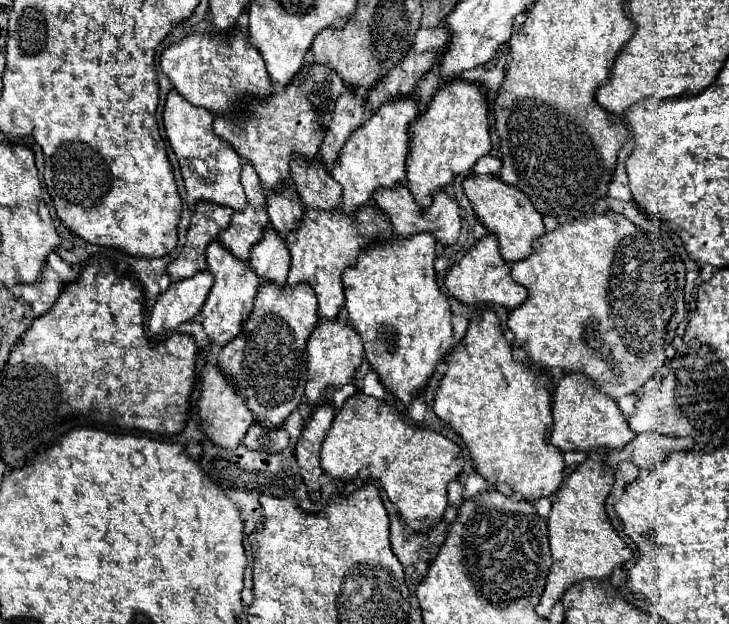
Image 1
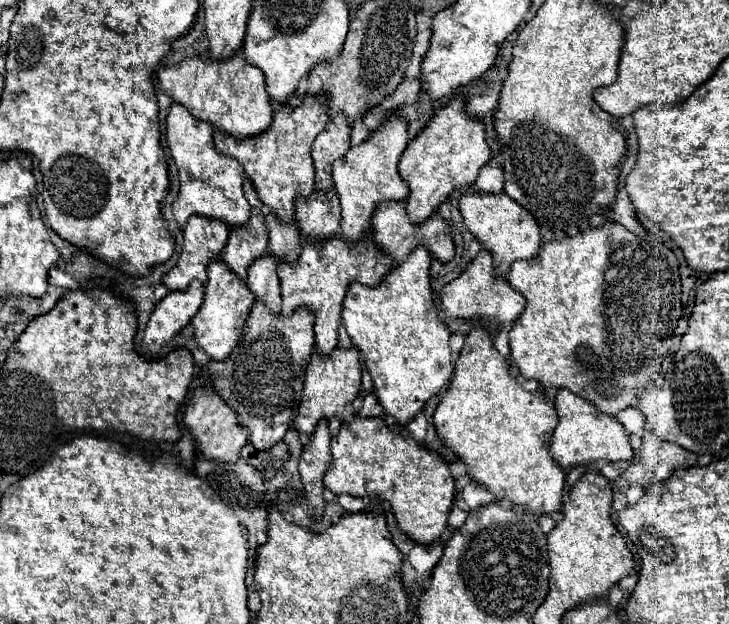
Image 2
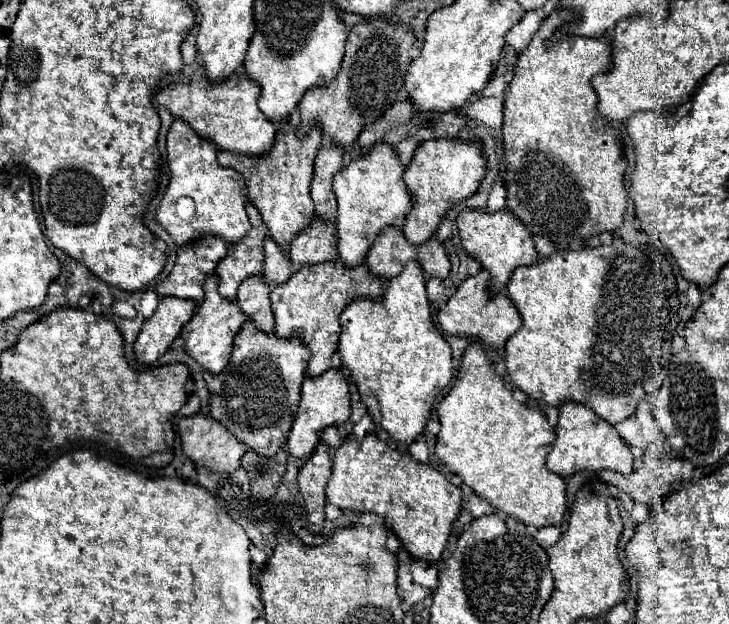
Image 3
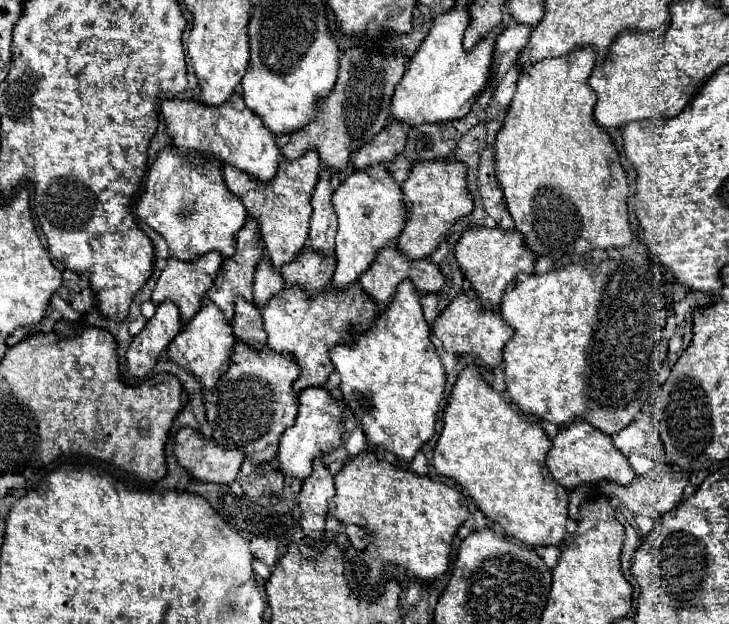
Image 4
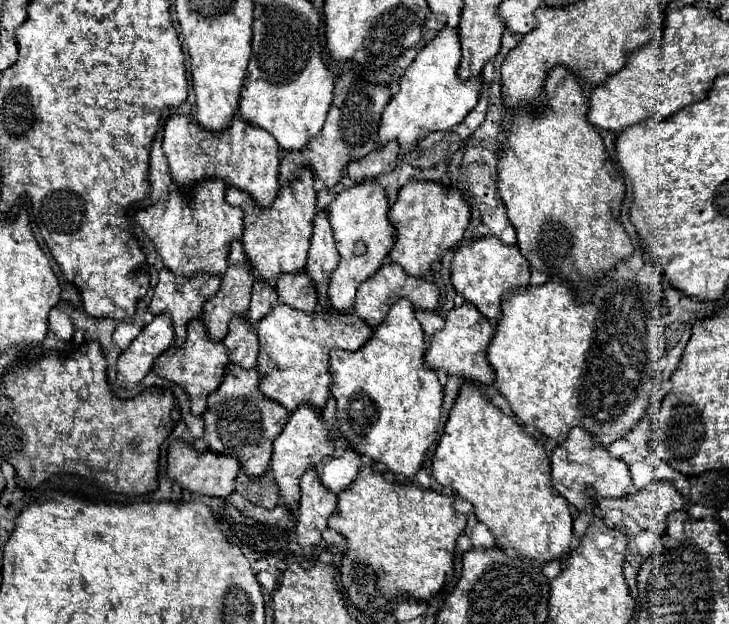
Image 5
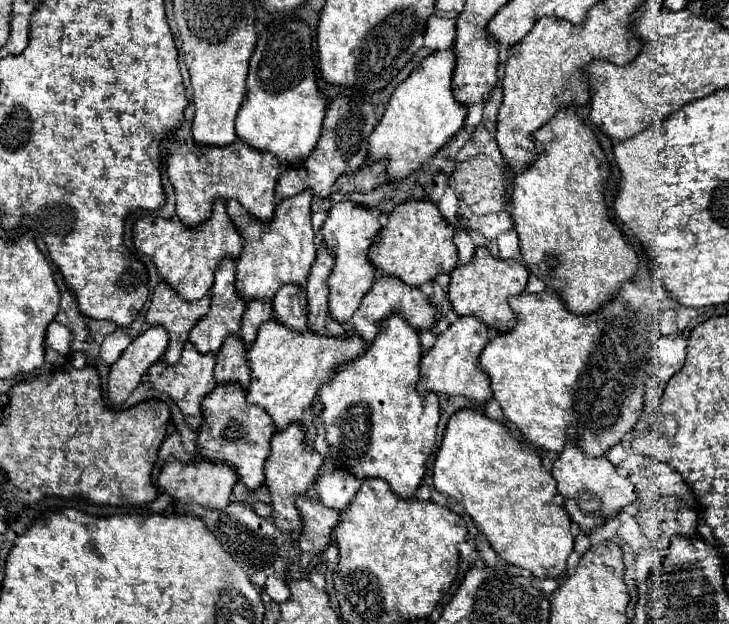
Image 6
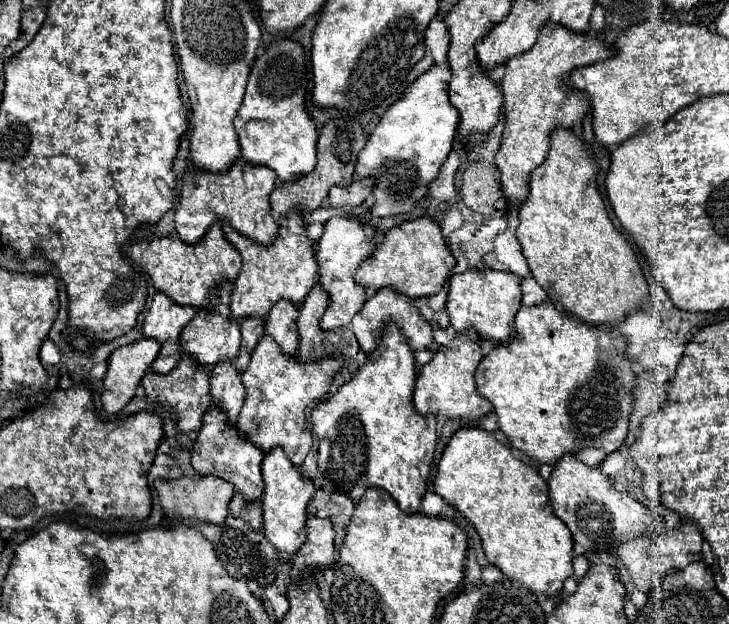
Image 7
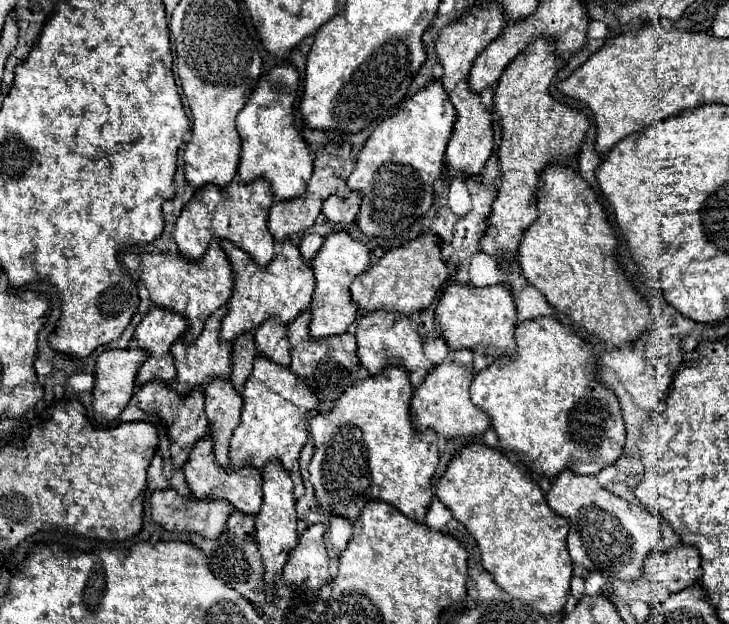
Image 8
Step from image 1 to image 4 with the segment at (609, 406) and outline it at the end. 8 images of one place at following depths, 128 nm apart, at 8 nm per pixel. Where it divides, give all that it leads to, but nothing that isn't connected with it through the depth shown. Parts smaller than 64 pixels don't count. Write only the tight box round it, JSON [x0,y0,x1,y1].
[546,420,636,490]

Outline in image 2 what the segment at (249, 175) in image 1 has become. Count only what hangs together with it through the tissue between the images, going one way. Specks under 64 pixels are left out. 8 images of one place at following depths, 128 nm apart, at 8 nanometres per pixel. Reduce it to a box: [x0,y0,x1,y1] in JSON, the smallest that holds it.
[222,180,268,280]

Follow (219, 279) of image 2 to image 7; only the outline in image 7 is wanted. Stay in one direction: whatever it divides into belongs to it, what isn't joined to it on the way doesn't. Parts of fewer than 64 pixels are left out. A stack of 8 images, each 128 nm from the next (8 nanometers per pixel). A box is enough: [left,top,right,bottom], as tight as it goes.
[142,354,212,434]

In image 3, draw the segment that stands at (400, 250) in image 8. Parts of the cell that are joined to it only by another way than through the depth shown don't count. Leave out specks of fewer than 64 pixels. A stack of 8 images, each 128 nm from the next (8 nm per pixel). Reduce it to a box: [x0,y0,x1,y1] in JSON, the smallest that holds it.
[402,138,486,244]

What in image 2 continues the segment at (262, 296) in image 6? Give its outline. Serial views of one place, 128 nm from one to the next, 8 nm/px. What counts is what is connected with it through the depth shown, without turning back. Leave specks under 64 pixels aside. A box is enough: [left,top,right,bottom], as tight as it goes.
[214,96,330,220]

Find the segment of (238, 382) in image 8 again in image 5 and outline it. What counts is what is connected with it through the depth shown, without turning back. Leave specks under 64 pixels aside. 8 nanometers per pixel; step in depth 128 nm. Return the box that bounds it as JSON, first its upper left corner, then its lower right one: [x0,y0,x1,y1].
[246,280,278,324]

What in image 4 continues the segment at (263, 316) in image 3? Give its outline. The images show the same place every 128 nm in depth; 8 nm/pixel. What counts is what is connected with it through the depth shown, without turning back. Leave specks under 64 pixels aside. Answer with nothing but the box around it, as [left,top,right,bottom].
[232,298,266,346]

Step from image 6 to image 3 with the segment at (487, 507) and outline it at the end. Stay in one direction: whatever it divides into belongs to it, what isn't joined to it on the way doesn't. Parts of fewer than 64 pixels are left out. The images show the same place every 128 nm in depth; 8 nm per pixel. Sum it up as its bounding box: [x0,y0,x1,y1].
[436,342,566,528]

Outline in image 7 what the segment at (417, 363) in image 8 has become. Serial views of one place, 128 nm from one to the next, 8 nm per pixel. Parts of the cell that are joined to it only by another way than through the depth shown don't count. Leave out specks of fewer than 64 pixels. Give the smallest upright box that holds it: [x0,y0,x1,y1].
[352,288,434,354]

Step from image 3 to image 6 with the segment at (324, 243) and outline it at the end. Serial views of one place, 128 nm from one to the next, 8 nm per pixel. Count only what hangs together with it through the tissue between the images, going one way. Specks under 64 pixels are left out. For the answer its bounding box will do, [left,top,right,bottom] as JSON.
[274,284,308,332]

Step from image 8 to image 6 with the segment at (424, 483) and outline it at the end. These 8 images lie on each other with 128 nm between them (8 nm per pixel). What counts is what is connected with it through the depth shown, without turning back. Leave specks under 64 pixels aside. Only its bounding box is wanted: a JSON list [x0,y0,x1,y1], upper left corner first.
[318,316,440,498]

